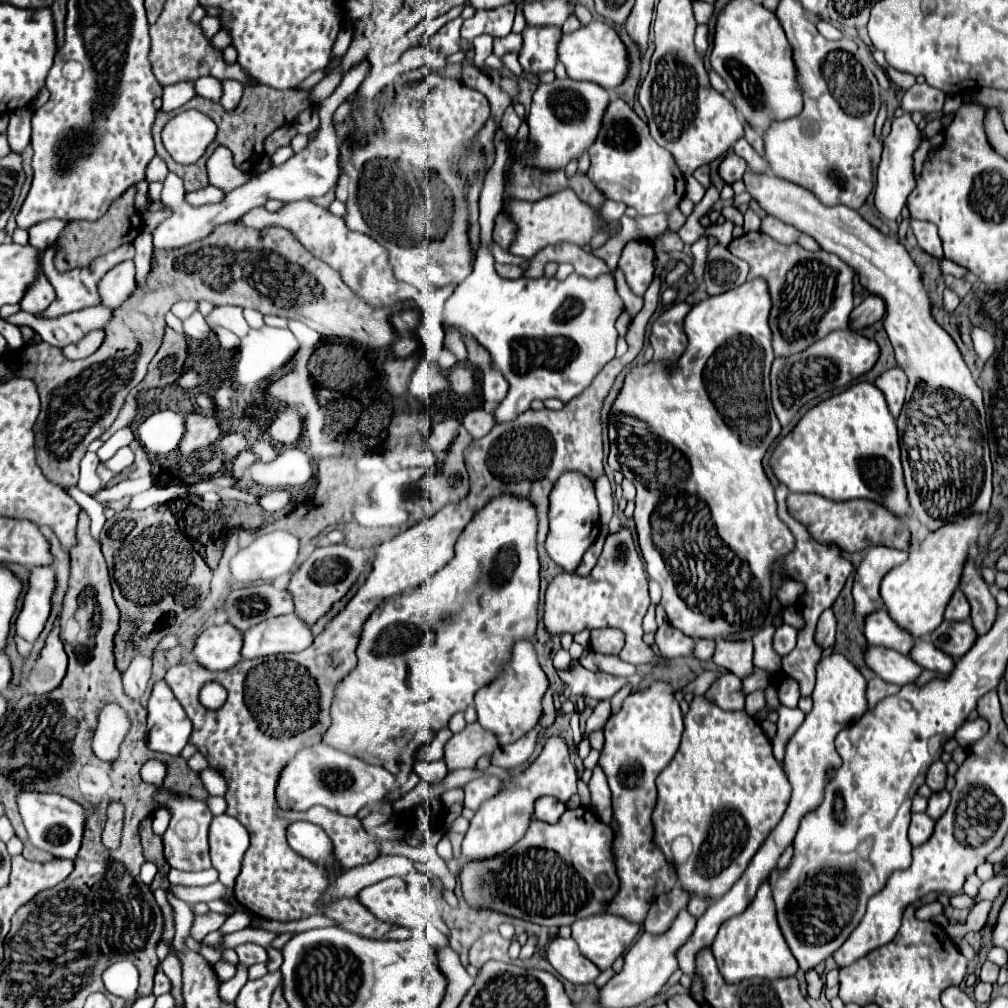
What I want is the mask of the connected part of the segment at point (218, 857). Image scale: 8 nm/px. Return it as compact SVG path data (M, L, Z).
M215 816L209 828L209 846L213 868L219 870L219 882L233 888L243 856L249 848L247 828L233 816Z

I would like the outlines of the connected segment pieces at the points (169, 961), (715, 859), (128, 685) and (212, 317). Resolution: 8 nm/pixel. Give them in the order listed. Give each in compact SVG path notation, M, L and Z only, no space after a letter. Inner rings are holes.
M169 952L165 960L161 962L161 970L167 974L167 978L173 982L171 994L175 996L177 1004L181 1004L181 962L175 952Z
M695 696L689 704L681 746L667 768L657 776L657 792L657 804L651 816L653 844L665 854L667 862L675 866L677 886L691 896L709 900L719 900L739 880L763 840L767 840L783 818L787 802L791 800L791 784L783 762L775 760L771 740L763 734L759 722L743 710L721 710L703 696Z
M137 654L131 660L129 668L123 672L123 690L129 698L133 698L133 700L141 698L141 694L147 688L149 678L151 678L151 666L153 666L153 660L143 654Z
M215 306L211 310L211 314L205 316L205 322L213 332L217 328L225 328L225 330L231 330L233 334L237 334L239 338L249 332L249 326L247 326L239 306Z

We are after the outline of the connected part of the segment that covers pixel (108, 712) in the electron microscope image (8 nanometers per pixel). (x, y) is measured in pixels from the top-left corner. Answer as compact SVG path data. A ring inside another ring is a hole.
M107 704L99 714L99 726L95 730L93 740L93 752L101 760L109 762L115 760L119 754L119 744L123 742L123 736L129 730L129 720L123 708L119 704Z

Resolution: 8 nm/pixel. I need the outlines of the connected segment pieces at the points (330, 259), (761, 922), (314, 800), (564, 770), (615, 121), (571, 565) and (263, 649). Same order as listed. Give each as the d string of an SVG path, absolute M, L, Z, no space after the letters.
M299 200L299 202L289 202L285 208L277 212L267 212L265 208L253 208L243 216L241 224L245 228L265 228L265 226L283 226L291 232L295 232L297 240L305 244L305 248L331 268L335 268L341 276L343 282L359 294L367 304L371 306L391 306L401 300L409 300L417 296L417 288L401 282L393 274L393 266L387 260L387 250L379 246L371 236L359 234L347 228L345 218L339 218L331 214L327 208L317 206L311 200Z
M767 882L759 886L755 900L747 906L743 914L729 918L721 924L711 944L711 952L717 960L721 976L729 984L739 984L745 978L767 978L767 980L789 978L795 976L795 972L799 970L797 960L791 956L791 950L787 948L787 942L783 940L783 934L775 924L775 906Z
M315 744L297 752L295 760L287 764L279 780L277 802L283 810L309 810L311 806L321 804L343 816L355 816L361 808L379 802L385 794L393 792L395 788L397 778L383 766L367 764L327 744Z
M551 736L543 746L539 758L527 770L517 774L513 784L505 782L505 790L499 796L495 796L495 800L487 800L487 804L483 804L475 812L461 848L463 860L483 862L507 852L525 836L525 830L529 828L529 822L533 818L535 800L539 800L541 796L553 796L561 802L567 802L573 794L577 794L577 780L579 776L569 760L567 744L561 738Z
M617 96L611 98L603 114L597 140L591 144L591 168L587 174L609 200L633 206L641 216L667 214L669 230L673 232L685 224L685 216L679 210L685 196L685 180L673 154L651 138L649 126Z
M563 472L549 494L549 532L545 550L555 564L565 572L575 574L585 550L595 542L599 534L599 508L593 490L593 482L583 472Z
M297 614L263 620L243 634L243 658L301 652L313 644L313 634Z

